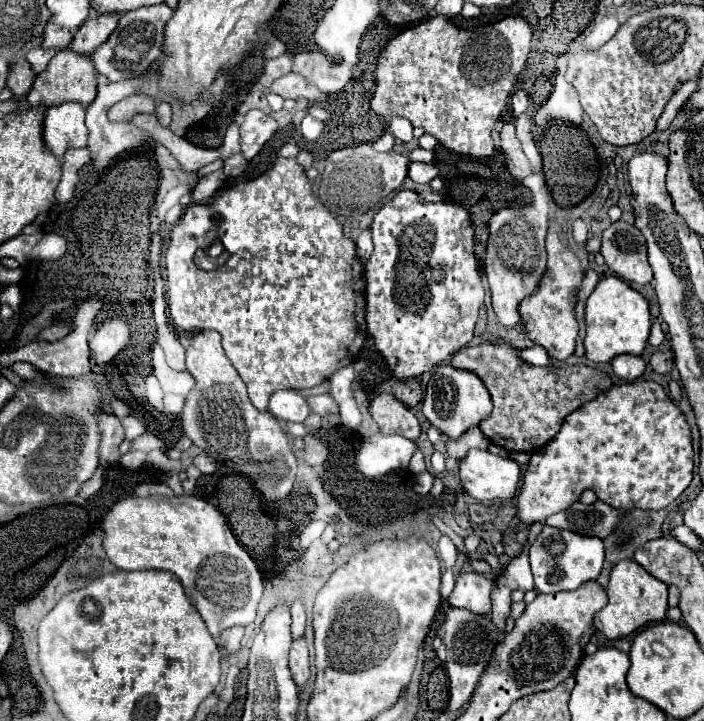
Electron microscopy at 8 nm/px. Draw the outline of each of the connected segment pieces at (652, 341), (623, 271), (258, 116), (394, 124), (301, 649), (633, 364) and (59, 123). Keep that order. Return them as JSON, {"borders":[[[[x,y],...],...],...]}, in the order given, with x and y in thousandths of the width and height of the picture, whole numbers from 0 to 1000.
{"borders":[[[[928,445],[922,465],[922,479],[935,481],[942,476],[942,470],[945,470],[945,462],[939,456],[939,448],[936,445]]],[[[888,307],[868,309],[857,320],[854,351],[865,373],[888,387],[908,395],[925,393],[928,376],[919,365],[919,340],[913,323]]],[[[354,154],[342,171],[342,204],[351,221],[359,221],[371,204],[391,187],[393,168],[374,154]]],[[[558,162],[553,168],[553,179],[555,179],[558,190],[564,190],[570,196],[584,196],[587,193],[587,173],[572,162]]],[[[433,883],[416,889],[413,906],[411,906],[411,931],[413,931],[413,942],[419,945],[422,953],[433,953],[439,945],[439,906],[436,906],[436,892]]],[[[876,492],[868,501],[868,506],[871,506],[871,515],[876,517],[876,523],[885,528],[902,528],[916,515],[916,498],[905,495],[905,492]]],[[[109,140],[70,148],[61,173],[64,173],[61,179],[64,201],[84,221],[95,207],[124,201],[121,148],[109,146]]]]}

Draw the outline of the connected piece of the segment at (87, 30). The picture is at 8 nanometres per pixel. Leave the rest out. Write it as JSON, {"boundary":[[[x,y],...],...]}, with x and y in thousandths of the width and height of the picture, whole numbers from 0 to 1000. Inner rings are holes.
{"boundary":[[[146,18],[146,21],[129,24],[107,46],[98,65],[115,76],[132,74],[163,43],[166,32],[169,32],[169,18]]]}

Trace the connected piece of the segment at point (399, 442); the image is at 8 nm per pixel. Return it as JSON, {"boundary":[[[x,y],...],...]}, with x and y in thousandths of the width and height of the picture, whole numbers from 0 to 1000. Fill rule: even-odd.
{"boundary":[[[533,601],[516,606],[504,634],[504,648],[518,662],[541,662],[561,650],[575,650],[589,628],[589,612],[564,603]]]}

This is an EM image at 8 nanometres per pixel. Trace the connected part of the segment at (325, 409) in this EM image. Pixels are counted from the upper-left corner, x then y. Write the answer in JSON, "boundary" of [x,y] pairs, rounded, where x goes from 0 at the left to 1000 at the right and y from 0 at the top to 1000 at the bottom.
{"boundary":[[[450,548],[450,551],[439,551],[439,564],[445,573],[459,576],[470,576],[470,573],[482,573],[482,562],[473,559],[473,551],[462,548]]]}

